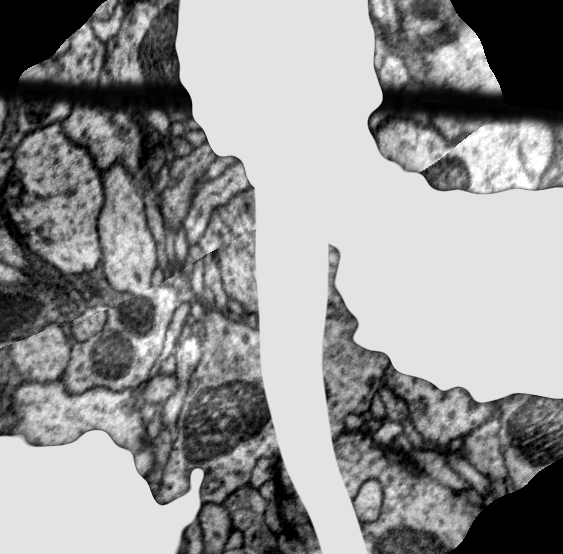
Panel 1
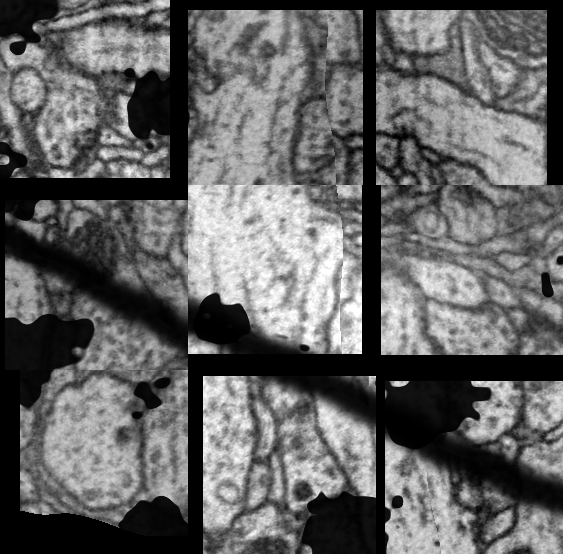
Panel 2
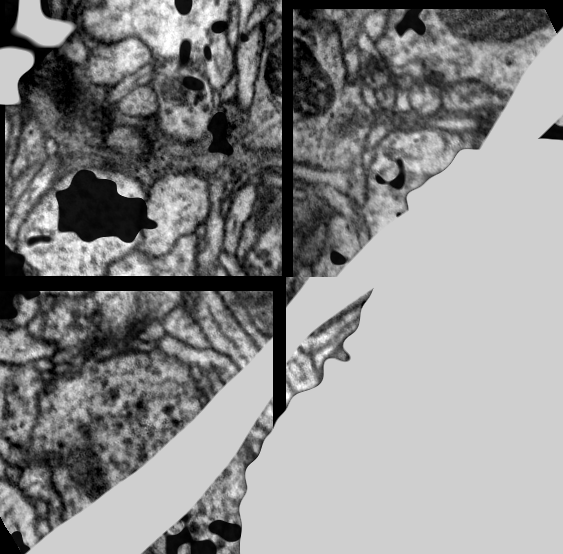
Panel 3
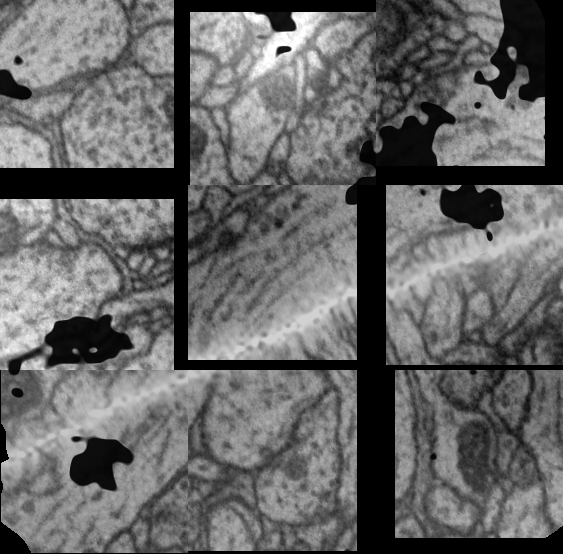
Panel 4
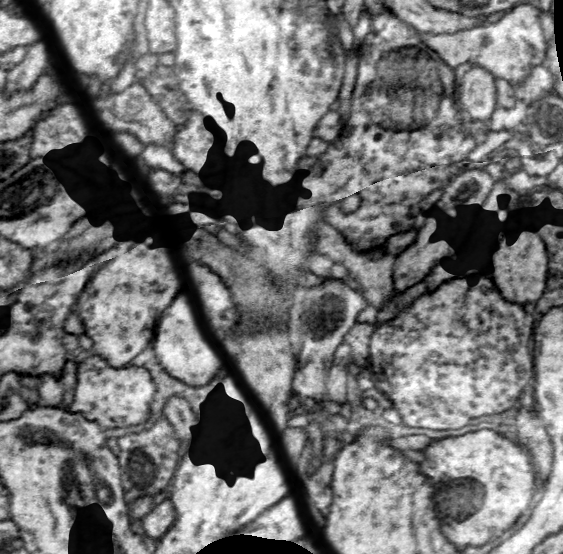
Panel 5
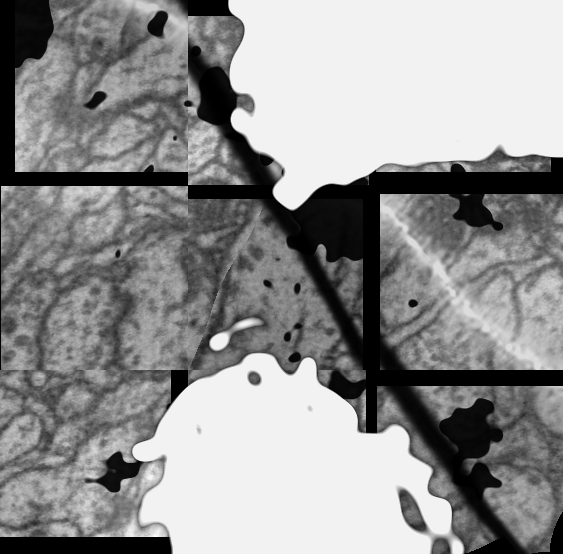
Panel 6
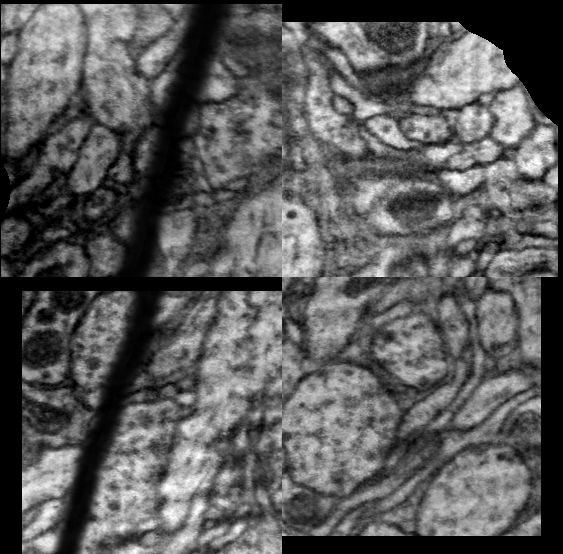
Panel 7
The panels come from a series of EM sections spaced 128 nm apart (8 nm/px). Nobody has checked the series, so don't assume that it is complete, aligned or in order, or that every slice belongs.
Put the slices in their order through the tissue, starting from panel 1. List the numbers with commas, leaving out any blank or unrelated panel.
1, 3, 7, 6, 2, 4, 5

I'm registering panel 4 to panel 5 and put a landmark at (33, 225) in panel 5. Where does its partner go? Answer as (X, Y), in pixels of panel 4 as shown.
(447, 466)

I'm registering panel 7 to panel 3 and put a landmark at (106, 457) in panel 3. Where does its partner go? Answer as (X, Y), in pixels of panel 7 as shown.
(153, 509)

